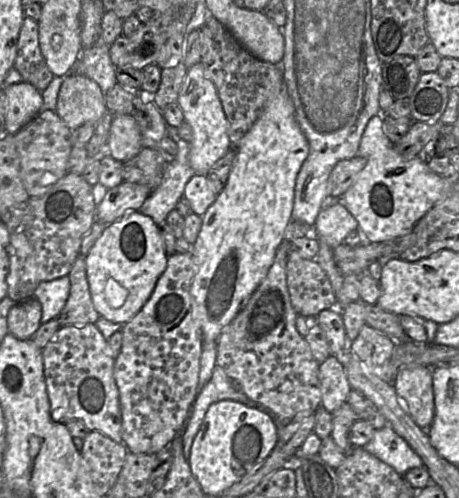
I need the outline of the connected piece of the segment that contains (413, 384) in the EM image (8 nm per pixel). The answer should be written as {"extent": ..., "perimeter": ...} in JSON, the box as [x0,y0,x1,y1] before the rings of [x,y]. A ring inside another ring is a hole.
{"extent":[392,368,435,430],"perimeter":[[[403,368],[397,372],[392,384],[402,407],[420,428],[427,430],[435,415],[432,369]]]}

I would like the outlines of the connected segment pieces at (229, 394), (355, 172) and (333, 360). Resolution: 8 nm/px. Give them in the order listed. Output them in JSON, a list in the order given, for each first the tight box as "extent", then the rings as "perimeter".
[{"extent":[182,365,259,462],"perimeter":[[[216,365],[210,380],[197,393],[190,415],[182,431],[183,454],[187,462],[190,458],[193,440],[209,406],[222,400],[233,400],[247,406],[259,406],[247,398],[240,390],[239,385],[227,377],[224,371]]]},{"extent":[328,156,367,200],"perimeter":[[[361,156],[339,161],[328,179],[328,196],[341,200],[345,192],[357,180],[367,161]]]},{"extent":[318,355,352,414],"perimeter":[[[330,355],[319,364],[318,378],[321,386],[321,407],[333,414],[347,402],[352,389],[342,361],[335,355]]]}]

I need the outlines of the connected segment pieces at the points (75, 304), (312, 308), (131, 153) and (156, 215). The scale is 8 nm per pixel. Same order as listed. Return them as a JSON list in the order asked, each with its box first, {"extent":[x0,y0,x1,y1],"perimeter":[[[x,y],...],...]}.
[{"extent":[57,255,100,327],"perimeter":[[[78,255],[68,274],[70,291],[65,306],[57,317],[60,327],[94,324],[100,317],[94,309],[90,297],[85,257]]]},{"extent":[286,248,336,317],"perimeter":[[[291,248],[286,273],[291,305],[298,316],[317,317],[323,310],[336,308],[331,282],[314,259],[306,259]]]},{"extent":[104,115,143,163],"perimeter":[[[114,115],[104,153],[122,163],[134,158],[143,148],[140,127],[131,115]]]},{"extent":[138,140,195,225],"perimeter":[[[172,140],[177,145],[177,156],[166,165],[166,172],[161,184],[154,190],[138,210],[152,218],[159,225],[166,221],[170,211],[176,209],[178,201],[184,196],[187,182],[195,175],[189,164],[189,143],[182,140]]]}]

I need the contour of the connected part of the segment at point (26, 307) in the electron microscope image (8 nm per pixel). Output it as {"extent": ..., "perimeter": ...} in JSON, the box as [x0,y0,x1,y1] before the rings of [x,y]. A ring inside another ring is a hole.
{"extent":[7,298,41,340],"perimeter":[[[34,298],[15,303],[7,315],[9,334],[30,340],[41,325],[41,304]]]}

